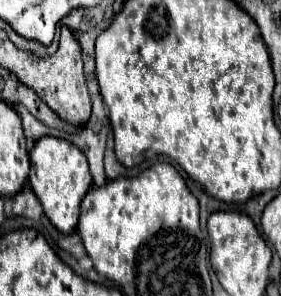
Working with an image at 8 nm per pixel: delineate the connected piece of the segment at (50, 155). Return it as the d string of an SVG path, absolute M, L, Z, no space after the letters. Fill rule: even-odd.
M55 137L39 139L33 147L33 151L29 153L29 157L31 157L29 181L45 209L45 215L61 233L73 233L77 229L79 203L83 201L83 195L93 187L87 159L73 143L67 143L63 139L55 139Z

